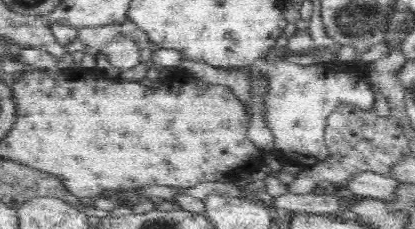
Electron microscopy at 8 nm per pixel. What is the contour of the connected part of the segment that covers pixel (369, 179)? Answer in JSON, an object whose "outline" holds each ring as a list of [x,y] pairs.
{"outline":[[[361,172],[346,183],[356,196],[370,196],[375,200],[393,202],[399,181],[391,176],[381,176],[376,172]]]}

